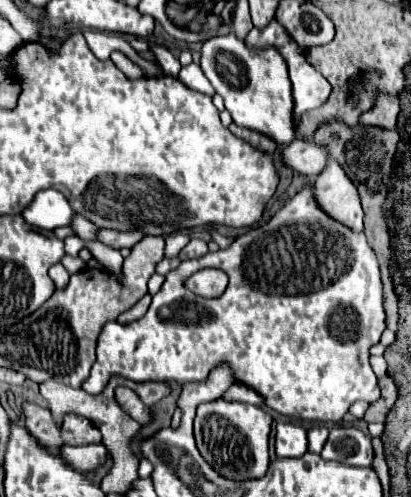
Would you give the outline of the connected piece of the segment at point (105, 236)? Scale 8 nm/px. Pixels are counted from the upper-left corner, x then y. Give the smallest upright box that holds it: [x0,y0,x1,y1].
[98,229,144,249]

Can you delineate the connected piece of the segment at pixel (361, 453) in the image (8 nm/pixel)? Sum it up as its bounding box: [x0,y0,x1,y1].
[320,425,374,467]

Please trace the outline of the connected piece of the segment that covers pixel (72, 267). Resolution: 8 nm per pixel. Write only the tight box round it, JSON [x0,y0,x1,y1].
[60,255,88,273]

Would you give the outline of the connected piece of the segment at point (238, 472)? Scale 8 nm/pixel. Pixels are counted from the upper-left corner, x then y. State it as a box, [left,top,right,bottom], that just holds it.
[194,399,272,481]

